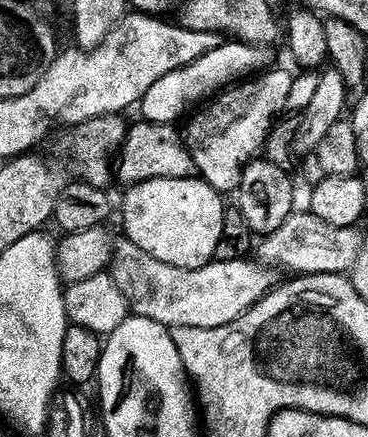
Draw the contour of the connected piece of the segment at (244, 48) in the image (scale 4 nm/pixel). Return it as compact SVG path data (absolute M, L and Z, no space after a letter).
M222 41L220 46L211 48L211 52L199 56L199 60L191 60L191 64L175 72L167 72L167 76L155 80L155 84L151 84L151 88L147 88L147 92L141 98L140 117L146 122L176 123L178 121L176 118L188 106L195 105L200 98L212 99L218 92L264 71L270 65L268 52L270 52L268 49L260 45L250 45L248 42Z

